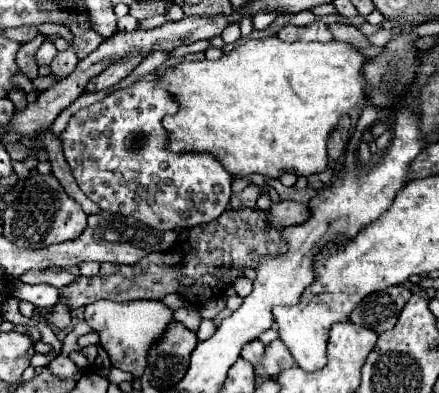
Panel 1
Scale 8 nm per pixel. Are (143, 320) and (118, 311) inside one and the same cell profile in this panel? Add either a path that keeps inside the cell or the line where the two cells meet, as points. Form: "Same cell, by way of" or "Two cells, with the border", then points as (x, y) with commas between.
Same cell, by way of (129, 320)

